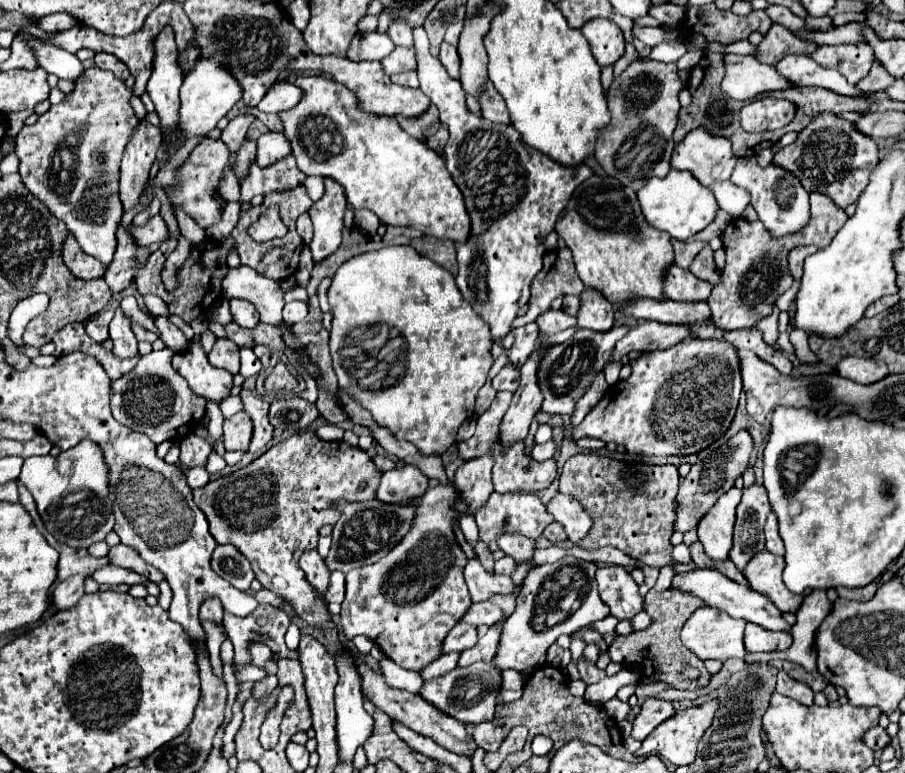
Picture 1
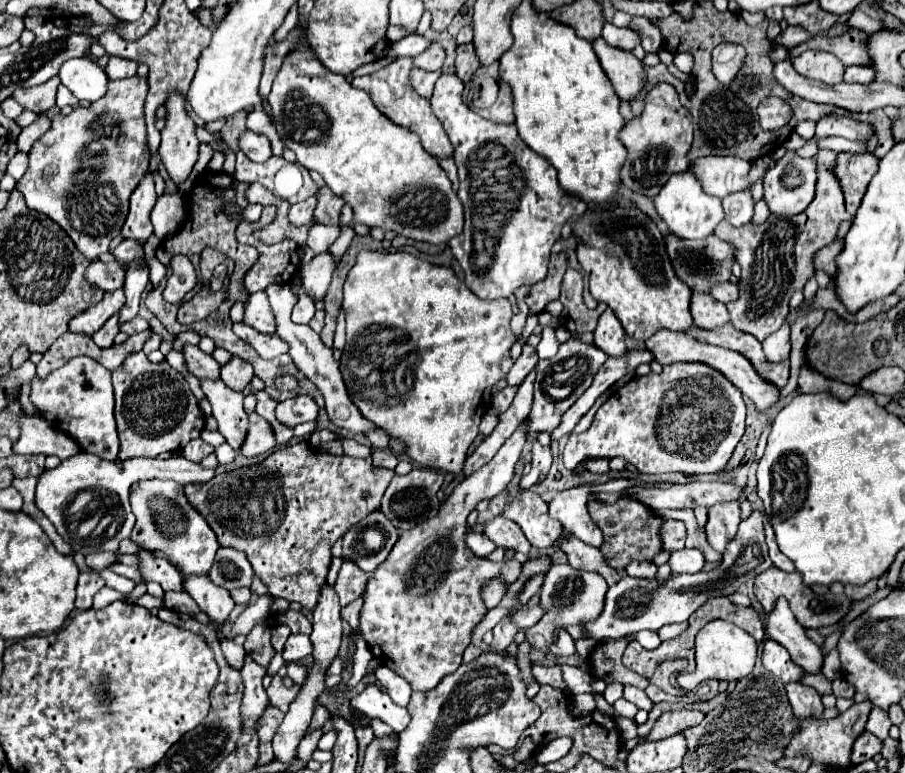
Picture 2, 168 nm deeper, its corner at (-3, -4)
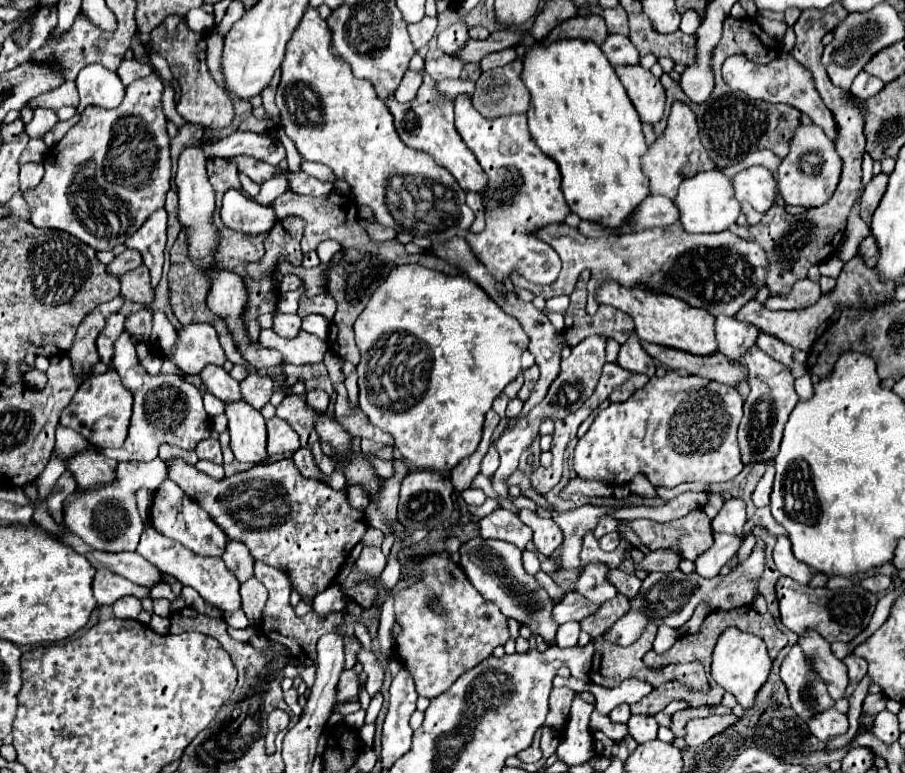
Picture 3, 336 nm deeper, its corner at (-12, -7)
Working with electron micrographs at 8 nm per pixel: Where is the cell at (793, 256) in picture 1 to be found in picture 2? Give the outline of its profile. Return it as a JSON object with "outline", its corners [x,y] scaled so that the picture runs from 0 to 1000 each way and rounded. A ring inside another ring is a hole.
{"outline":[[[933,313],[920,314],[912,318],[899,329],[897,334],[897,344],[899,344],[899,352],[902,349],[910,349],[913,354],[919,357],[919,352],[924,352],[924,344],[922,344],[922,334],[928,329],[930,321],[933,320]]]}

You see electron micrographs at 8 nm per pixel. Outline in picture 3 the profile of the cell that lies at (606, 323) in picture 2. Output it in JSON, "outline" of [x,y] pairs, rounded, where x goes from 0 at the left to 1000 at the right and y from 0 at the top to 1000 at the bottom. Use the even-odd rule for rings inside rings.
{"outline":[[[697,431],[691,446],[686,446],[684,454],[684,472],[697,483],[713,483],[715,488],[724,485],[724,467],[713,457],[713,451],[706,444],[704,431]]]}

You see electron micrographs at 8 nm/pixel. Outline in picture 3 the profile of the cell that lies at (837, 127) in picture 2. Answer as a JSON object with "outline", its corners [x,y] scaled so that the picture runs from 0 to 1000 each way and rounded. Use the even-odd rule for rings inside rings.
{"outline":[[[863,69],[856,79],[852,79],[848,84],[832,82],[828,76],[823,76],[821,71],[808,71],[799,82],[799,105],[808,115],[819,118],[819,120],[823,120],[823,123],[828,123],[832,128],[843,128],[843,131],[850,131],[850,133],[870,133],[870,136],[883,141],[898,159],[907,162],[918,180],[923,180],[920,146],[907,131],[907,123],[903,120],[903,115],[898,110],[898,97],[894,97],[894,92],[885,82],[881,82],[874,69]]]}

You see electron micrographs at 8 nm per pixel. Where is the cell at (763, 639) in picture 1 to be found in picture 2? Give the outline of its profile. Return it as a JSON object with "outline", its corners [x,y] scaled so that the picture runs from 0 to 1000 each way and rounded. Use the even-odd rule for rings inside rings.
{"outline":[[[855,828],[842,831],[842,859],[846,867],[851,867],[864,882],[880,882],[886,875],[884,862],[880,862],[880,856],[875,856],[871,841]]]}

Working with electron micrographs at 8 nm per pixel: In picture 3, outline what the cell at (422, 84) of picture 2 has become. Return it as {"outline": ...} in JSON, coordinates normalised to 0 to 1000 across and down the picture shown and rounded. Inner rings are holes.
{"outline":[[[490,71],[487,76],[476,76],[470,82],[470,92],[478,100],[478,105],[490,105],[490,102],[505,102],[509,100],[512,92],[512,79],[505,76],[503,71]]]}

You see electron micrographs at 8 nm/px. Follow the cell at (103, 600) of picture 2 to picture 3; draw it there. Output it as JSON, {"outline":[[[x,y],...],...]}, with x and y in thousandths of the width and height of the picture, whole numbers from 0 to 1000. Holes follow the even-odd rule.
{"outline":[[[134,772],[131,777],[125,780],[125,790],[127,790],[127,798],[151,801],[151,796],[156,793],[156,777],[151,772]]]}

